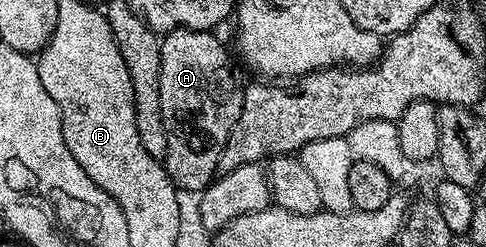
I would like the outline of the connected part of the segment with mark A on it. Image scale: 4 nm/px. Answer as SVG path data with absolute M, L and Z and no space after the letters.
M177 27L166 32L159 44L161 49L161 117L167 120L167 175L180 192L202 193L216 178L219 158L225 141L241 117L244 84L235 76L228 44L222 43L211 31L194 31Z

